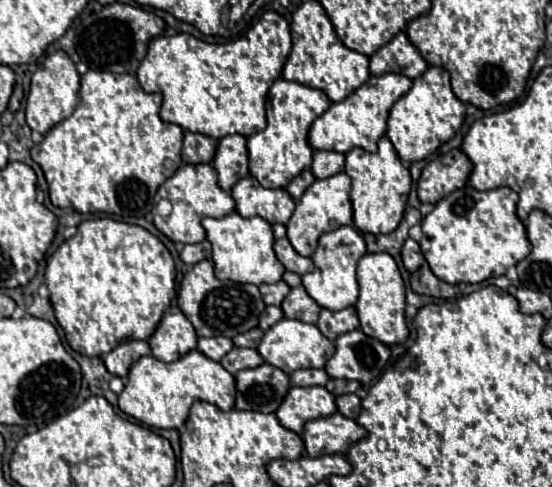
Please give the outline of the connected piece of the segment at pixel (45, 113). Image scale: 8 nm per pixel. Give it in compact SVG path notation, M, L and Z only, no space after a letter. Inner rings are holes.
M54 51L46 55L32 75L30 93L26 99L26 123L30 125L30 129L44 135L50 127L72 115L72 111L78 105L78 89L80 89L80 75L72 59L64 51Z

